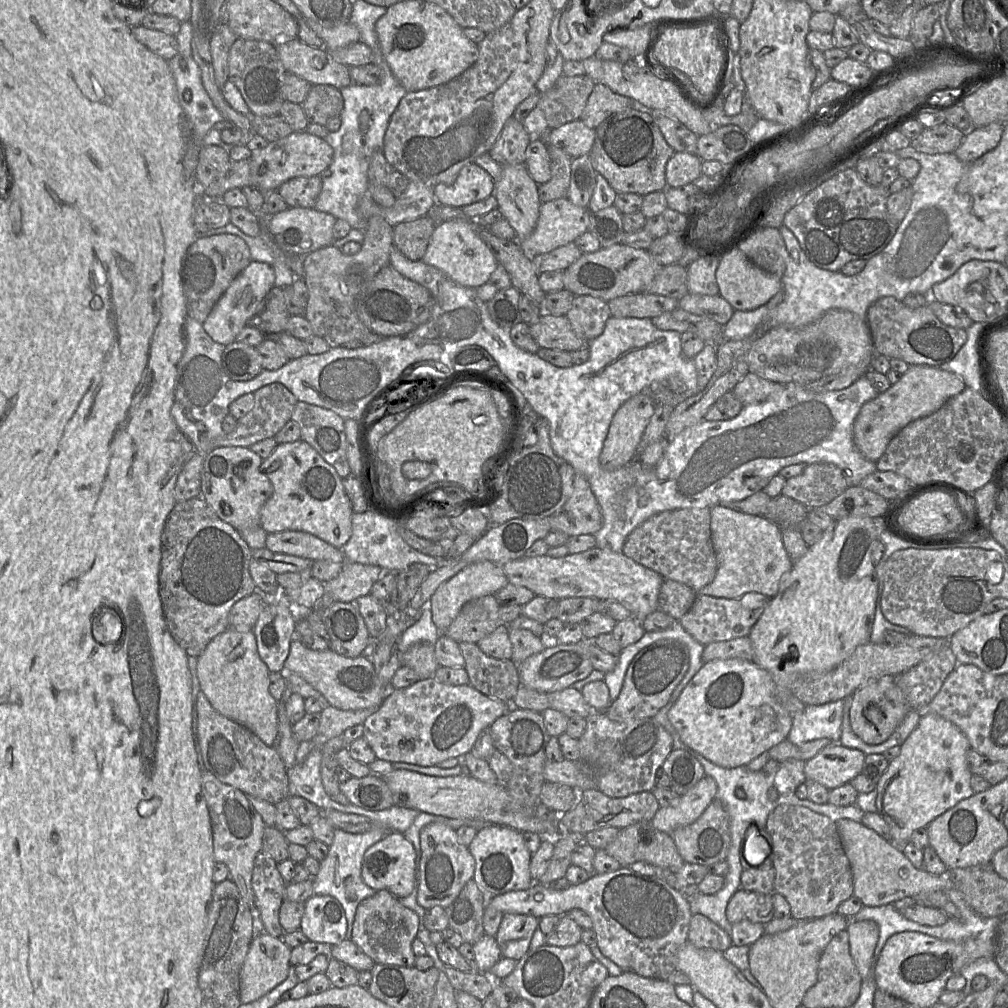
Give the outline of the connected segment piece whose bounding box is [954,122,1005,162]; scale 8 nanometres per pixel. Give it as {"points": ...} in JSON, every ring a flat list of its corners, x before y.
{"points":[[993,122,983,127,972,127,969,132,964,132,965,137,954,154,963,162,971,162,980,158,997,147,1001,140,1004,125]]}

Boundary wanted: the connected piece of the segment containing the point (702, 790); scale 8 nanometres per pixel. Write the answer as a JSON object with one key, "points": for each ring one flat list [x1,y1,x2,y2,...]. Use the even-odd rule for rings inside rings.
{"points":[[705,775,693,788,679,797,675,806,660,807,651,820,659,831,671,834,676,828,693,823,716,798,717,783]]}

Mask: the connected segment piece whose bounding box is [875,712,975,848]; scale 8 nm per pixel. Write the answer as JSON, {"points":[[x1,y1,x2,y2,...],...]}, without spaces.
{"points":[[931,712,920,717,917,727,900,746,899,756,889,762,887,770,875,788,876,812,889,826,891,842,901,848,909,842,915,830,927,828,937,817,975,794,971,787,973,774,967,762,967,753,970,749,968,739,952,722]]}

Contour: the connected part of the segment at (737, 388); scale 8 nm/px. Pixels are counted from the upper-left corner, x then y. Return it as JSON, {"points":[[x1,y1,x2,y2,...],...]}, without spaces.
{"points":[[749,372,734,386,732,393,743,406,746,406,761,403,773,393,778,393,782,389,782,383,763,379,756,374]]}

